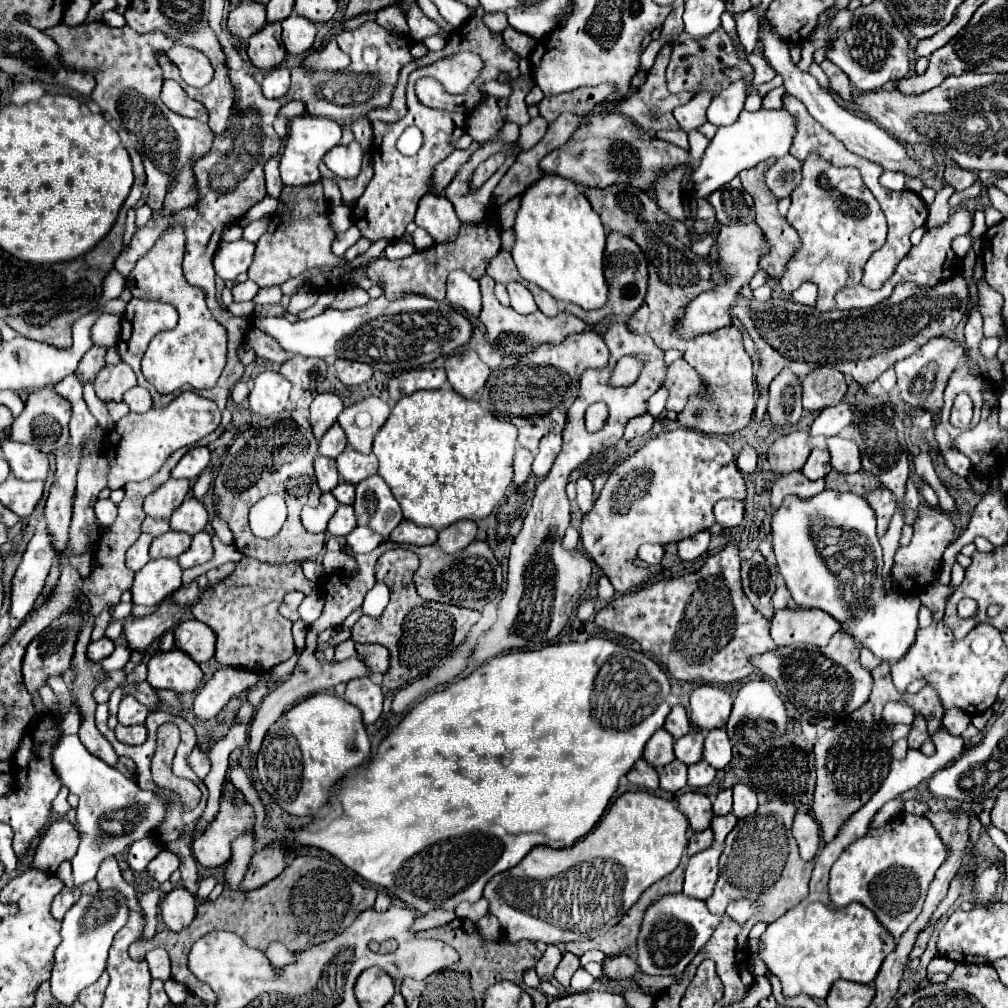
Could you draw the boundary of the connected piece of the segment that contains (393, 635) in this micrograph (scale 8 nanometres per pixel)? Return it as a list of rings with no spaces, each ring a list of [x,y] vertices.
[[[408,549],[386,551],[376,563],[376,581],[390,589],[390,603],[380,619],[360,617],[352,627],[352,639],[360,643],[378,643],[390,651],[390,669],[384,675],[382,687],[388,691],[400,689],[440,663],[442,657],[456,651],[466,639],[470,627],[480,621],[480,611],[462,609],[444,603],[428,603],[418,597],[412,581],[412,573],[418,567],[418,557]]]

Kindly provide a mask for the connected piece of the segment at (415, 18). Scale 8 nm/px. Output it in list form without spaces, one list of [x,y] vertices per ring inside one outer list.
[[[412,3],[408,5],[408,13],[406,13],[406,19],[408,19],[408,27],[410,27],[410,33],[418,35],[418,39],[424,39],[428,35],[436,35],[436,33],[442,33],[440,27],[430,21],[424,11],[420,9],[418,3]]]

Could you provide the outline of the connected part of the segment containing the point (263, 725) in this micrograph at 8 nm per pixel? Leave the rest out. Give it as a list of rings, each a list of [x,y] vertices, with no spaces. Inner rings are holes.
[[[304,649],[304,653],[300,655],[300,663],[296,663],[294,673],[292,673],[286,681],[278,683],[278,685],[264,697],[264,701],[260,703],[260,707],[256,709],[254,719],[252,719],[252,723],[250,723],[250,729],[248,729],[248,751],[250,751],[250,755],[254,757],[254,755],[260,751],[260,743],[262,743],[262,739],[264,739],[268,727],[270,727],[270,725],[274,723],[274,719],[278,719],[286,709],[290,709],[292,705],[300,703],[302,699],[306,699],[306,697],[310,697],[310,695],[314,695],[314,693],[330,691],[330,689],[334,689],[338,683],[348,683],[348,681],[352,681],[352,679],[356,679],[356,677],[370,677],[370,671],[366,671],[366,663],[362,663],[360,659],[346,659],[346,661],[342,661],[342,663],[338,663],[338,661],[320,663],[310,649]]]

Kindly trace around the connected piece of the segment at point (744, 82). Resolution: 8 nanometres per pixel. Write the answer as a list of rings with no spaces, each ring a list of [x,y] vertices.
[[[742,77],[742,79],[734,81],[728,89],[720,91],[708,107],[708,113],[706,113],[708,121],[718,125],[718,127],[734,123],[738,119],[740,111],[744,109],[744,99],[748,95],[748,85],[750,85],[750,81],[746,77]]]

